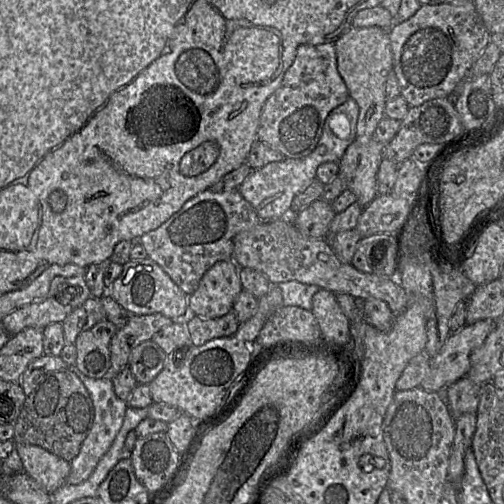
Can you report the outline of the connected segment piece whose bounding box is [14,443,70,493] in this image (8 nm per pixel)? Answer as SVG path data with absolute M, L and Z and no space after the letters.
M15 443L14 449L21 459L22 471L48 493L53 493L66 483L70 473L68 461L35 445Z

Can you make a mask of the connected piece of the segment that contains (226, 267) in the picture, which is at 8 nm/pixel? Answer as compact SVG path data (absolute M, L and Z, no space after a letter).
M232 259L218 261L210 267L196 290L188 295L190 313L203 319L219 318L229 313L243 289L239 269Z

